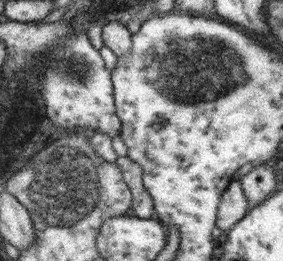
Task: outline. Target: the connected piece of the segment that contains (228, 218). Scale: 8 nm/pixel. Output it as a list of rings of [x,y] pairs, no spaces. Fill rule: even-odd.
[[[239,180],[231,181],[219,201],[216,214],[216,226],[226,233],[237,224],[250,209],[248,198],[245,196]]]

